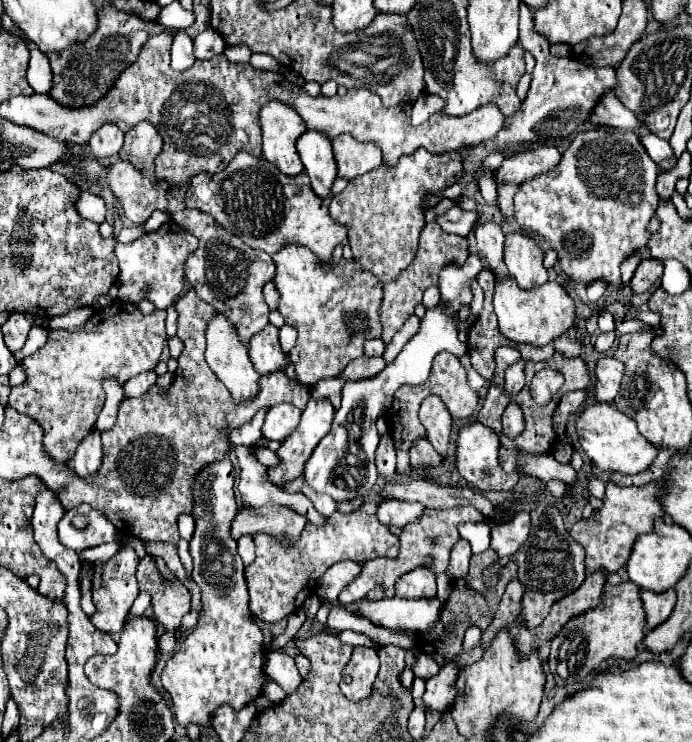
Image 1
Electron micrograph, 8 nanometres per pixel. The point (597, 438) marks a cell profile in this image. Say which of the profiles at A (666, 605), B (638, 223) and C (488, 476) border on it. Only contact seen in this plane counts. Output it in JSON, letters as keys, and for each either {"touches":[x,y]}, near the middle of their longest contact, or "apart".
{"A":"apart","B":"apart","C":"apart"}

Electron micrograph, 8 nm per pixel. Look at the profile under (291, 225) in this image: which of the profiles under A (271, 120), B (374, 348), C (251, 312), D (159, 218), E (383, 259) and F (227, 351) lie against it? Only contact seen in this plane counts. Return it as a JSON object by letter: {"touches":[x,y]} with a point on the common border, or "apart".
{"A":{"touches":[279,169]},"B":"apart","C":{"touches":[228,230]},"D":"apart","E":{"touches":[335,221]},"F":"apart"}

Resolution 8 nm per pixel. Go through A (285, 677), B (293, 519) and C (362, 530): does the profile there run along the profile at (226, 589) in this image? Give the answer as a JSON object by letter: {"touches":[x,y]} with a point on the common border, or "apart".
{"A":{"touches":[264,664]},"B":{"touches":[235,498]},"C":{"touches":[248,590]}}

